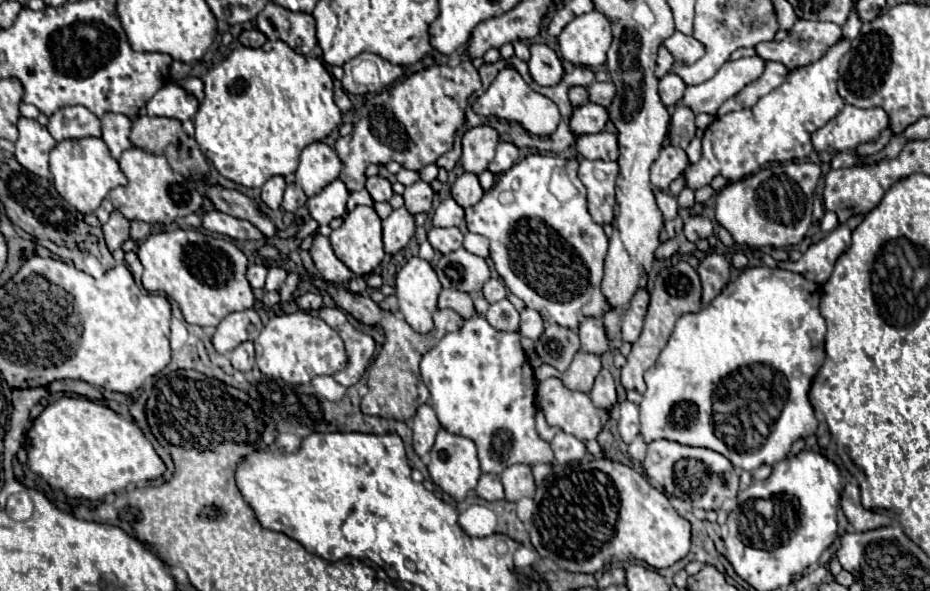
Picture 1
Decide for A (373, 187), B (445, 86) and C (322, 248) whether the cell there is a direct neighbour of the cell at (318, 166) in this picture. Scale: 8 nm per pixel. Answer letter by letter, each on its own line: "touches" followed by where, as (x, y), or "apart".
A: apart
B: touches (340, 160)
C: apart

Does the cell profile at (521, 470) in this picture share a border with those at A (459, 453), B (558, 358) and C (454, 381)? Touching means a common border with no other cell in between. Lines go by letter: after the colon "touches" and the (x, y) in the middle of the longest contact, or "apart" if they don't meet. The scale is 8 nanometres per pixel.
A: apart
B: apart
C: touches (515, 464)

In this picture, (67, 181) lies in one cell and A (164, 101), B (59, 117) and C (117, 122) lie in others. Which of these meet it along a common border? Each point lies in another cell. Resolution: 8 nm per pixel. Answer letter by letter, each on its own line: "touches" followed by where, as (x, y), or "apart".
A: apart
B: touches (80, 138)
C: touches (108, 149)

